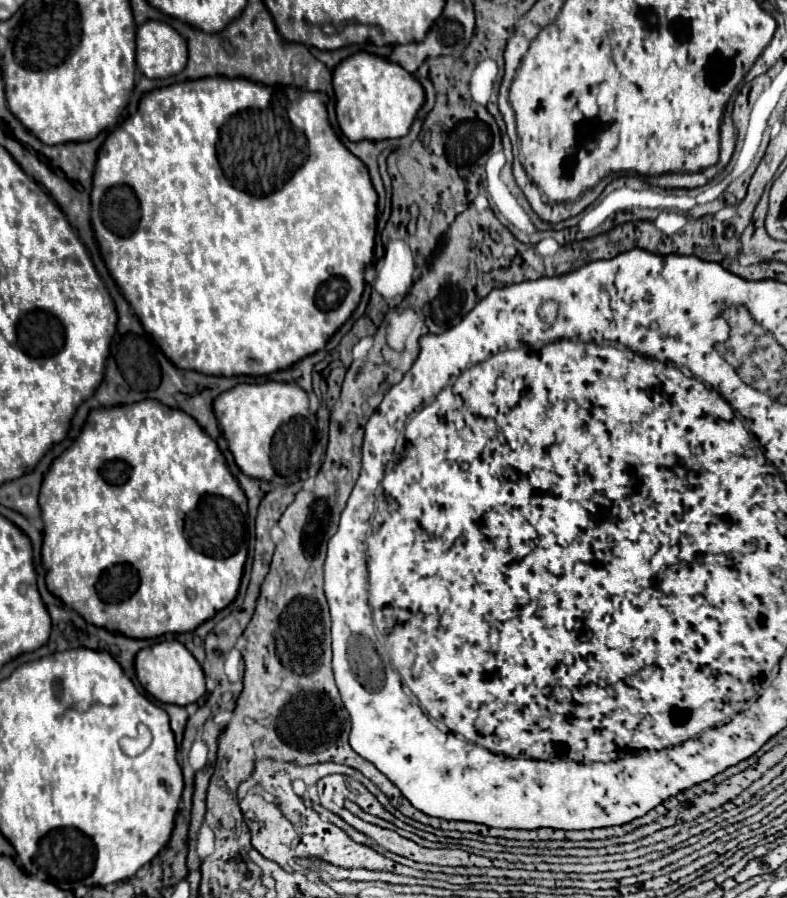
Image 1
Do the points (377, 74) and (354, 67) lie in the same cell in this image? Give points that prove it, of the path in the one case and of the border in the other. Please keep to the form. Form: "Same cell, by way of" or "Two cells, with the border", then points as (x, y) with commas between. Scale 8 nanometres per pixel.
Same cell, by way of (366, 65)

